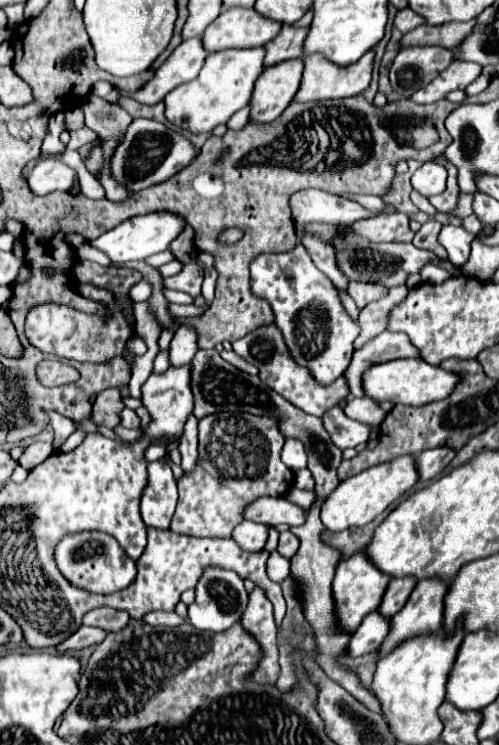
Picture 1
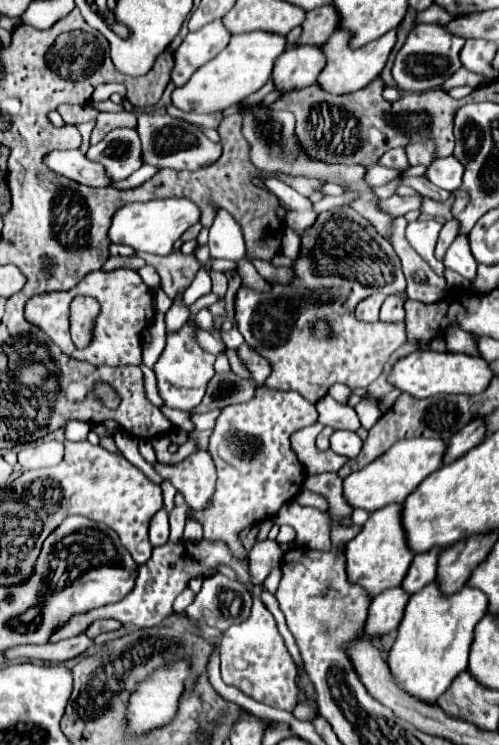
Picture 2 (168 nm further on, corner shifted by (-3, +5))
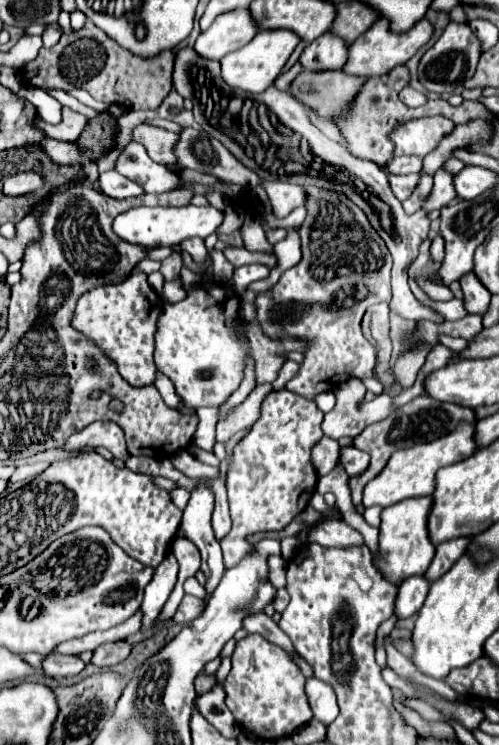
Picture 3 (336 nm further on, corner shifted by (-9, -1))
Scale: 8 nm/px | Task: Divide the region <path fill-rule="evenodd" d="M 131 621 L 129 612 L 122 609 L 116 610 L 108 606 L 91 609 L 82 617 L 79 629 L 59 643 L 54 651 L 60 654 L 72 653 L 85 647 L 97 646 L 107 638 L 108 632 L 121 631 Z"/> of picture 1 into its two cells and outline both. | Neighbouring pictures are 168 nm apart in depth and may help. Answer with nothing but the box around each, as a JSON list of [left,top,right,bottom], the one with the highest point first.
[[82,606,132,632],[54,625,108,653]]

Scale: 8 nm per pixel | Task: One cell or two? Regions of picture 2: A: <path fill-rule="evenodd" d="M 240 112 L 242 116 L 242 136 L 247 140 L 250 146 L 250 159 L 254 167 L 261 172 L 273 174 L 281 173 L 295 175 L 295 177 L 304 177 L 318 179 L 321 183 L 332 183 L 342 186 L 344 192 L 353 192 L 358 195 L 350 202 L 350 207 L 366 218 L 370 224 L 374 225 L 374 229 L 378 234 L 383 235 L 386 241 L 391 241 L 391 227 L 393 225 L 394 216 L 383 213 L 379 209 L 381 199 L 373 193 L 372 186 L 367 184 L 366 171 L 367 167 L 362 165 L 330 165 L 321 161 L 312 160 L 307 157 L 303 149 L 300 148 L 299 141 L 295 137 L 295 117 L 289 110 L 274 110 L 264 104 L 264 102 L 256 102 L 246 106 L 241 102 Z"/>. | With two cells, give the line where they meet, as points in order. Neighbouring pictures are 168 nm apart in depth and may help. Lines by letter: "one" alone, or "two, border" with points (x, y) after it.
A: one

